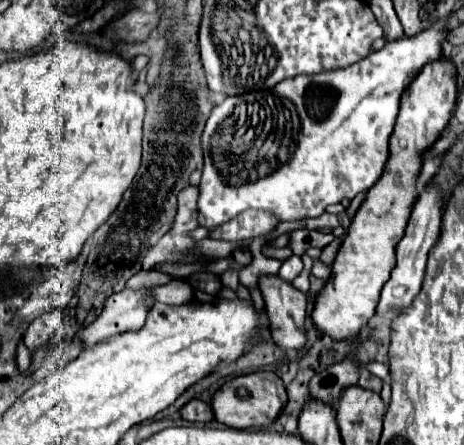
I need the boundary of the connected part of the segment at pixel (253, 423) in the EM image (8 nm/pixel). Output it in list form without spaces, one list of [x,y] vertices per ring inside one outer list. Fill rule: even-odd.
[[[254,371],[226,381],[212,397],[212,411],[218,423],[234,429],[262,429],[268,427],[286,405],[286,389],[282,379],[272,371]]]

